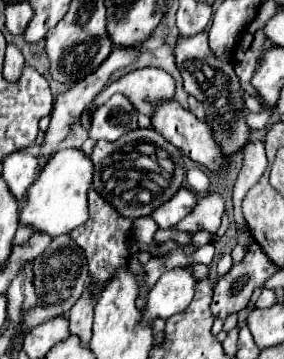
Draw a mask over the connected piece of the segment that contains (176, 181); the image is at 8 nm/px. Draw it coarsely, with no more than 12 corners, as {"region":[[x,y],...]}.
{"region":[[154,129],[98,141],[94,189],[124,217],[150,215],[186,181]]}

